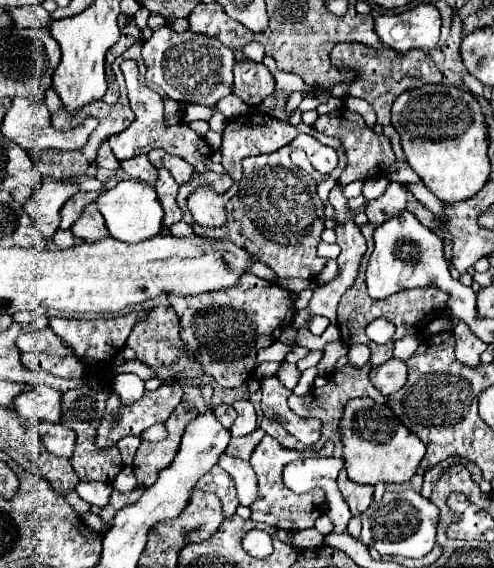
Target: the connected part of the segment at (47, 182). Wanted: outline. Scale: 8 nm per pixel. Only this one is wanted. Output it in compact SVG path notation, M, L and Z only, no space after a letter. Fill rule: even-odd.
M42 178L40 188L26 202L24 206L26 214L30 216L32 224L42 232L46 240L50 240L52 234L58 230L62 204L76 192L78 192L78 186L74 184L60 184L58 180Z

